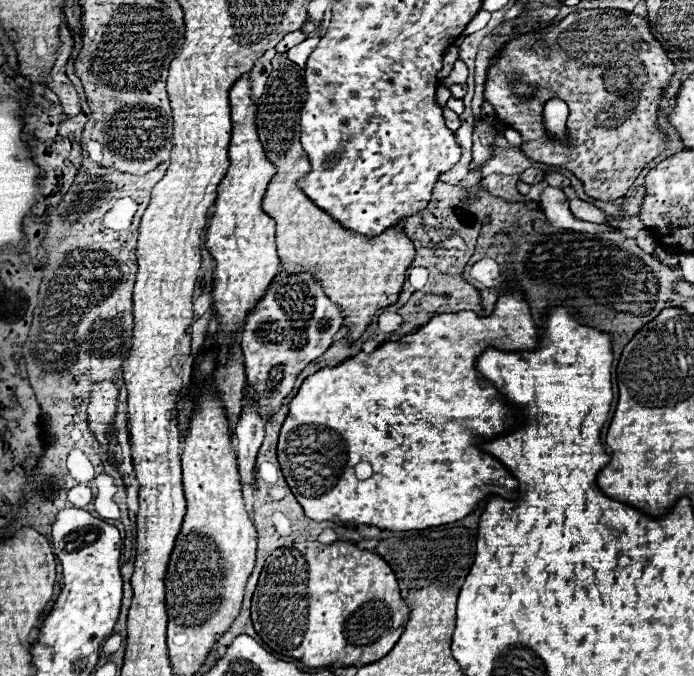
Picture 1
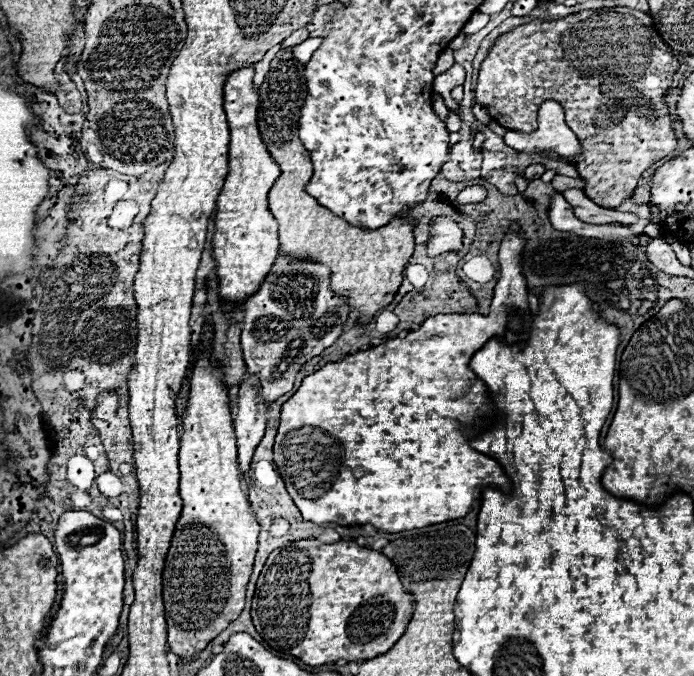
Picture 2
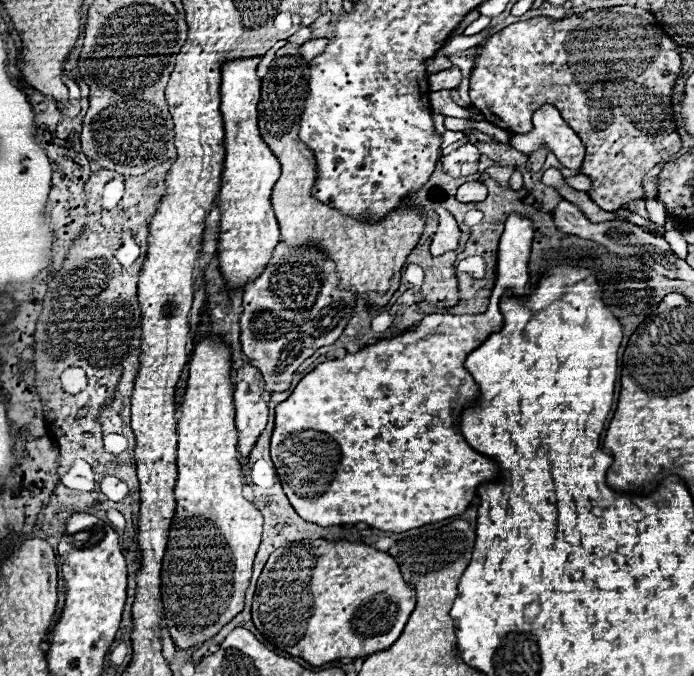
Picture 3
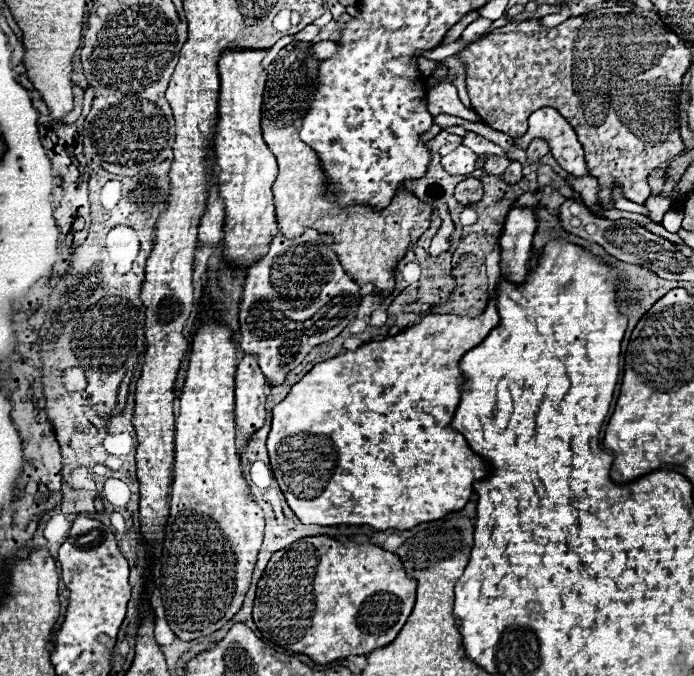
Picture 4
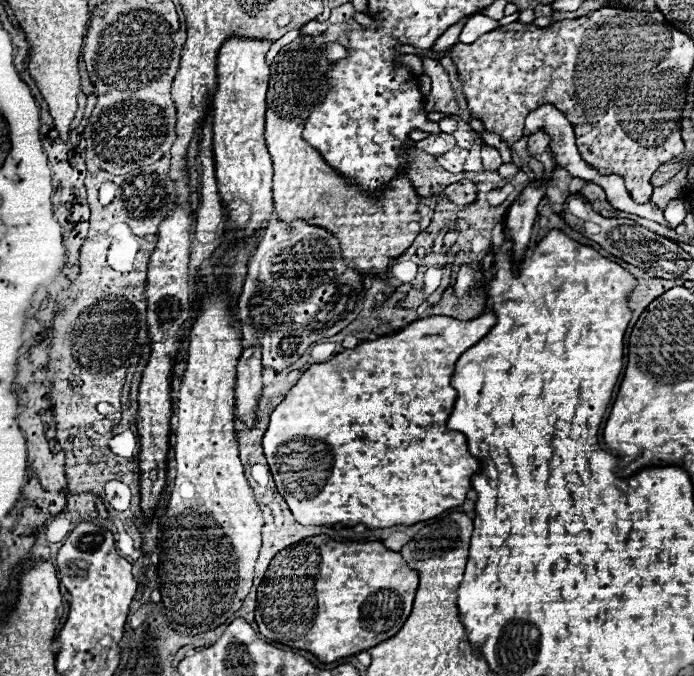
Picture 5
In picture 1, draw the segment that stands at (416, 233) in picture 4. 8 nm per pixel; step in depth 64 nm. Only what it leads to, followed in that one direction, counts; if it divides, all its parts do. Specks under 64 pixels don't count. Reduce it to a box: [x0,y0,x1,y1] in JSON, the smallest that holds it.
[256,52,414,340]

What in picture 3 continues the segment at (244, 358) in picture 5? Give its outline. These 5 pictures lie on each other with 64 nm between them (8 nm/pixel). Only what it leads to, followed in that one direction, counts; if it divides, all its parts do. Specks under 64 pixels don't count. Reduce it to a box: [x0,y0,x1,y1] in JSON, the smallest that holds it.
[234,362,268,460]

